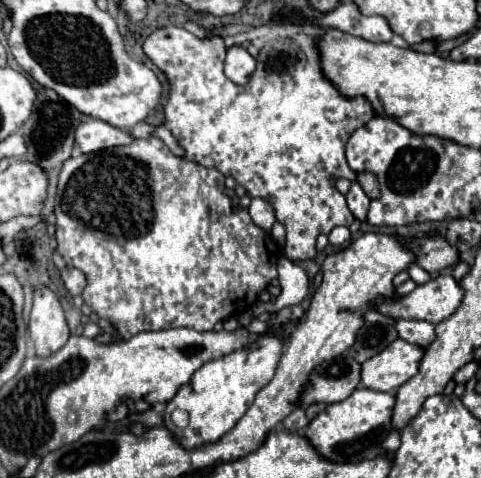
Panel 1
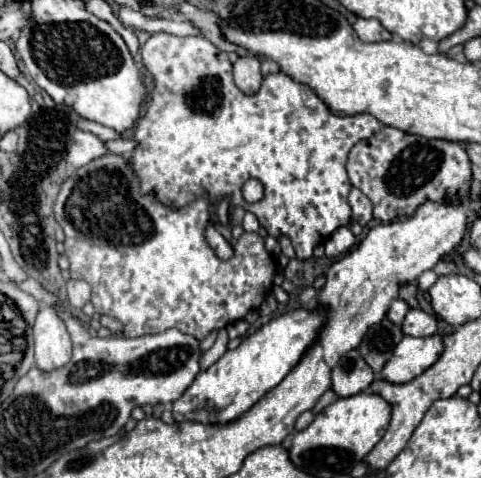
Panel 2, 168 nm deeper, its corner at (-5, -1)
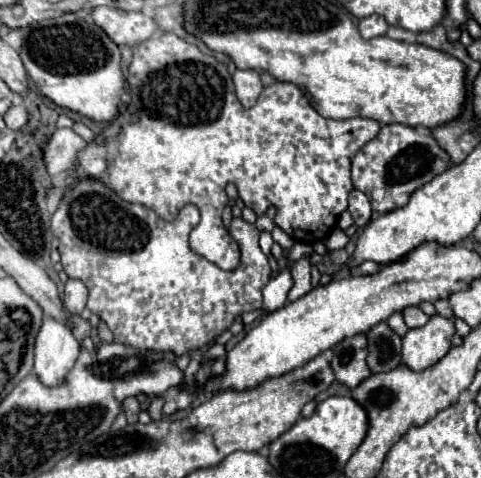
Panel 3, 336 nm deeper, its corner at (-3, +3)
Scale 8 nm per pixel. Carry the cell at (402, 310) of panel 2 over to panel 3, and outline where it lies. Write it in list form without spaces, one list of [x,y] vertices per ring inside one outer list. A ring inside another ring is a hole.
[[[401,312],[391,314],[389,320],[387,320],[387,324],[389,324],[391,330],[395,330],[395,334],[399,334],[399,336],[403,336],[403,334],[407,332],[407,326],[405,326],[405,322],[403,322],[403,314],[401,314]]]

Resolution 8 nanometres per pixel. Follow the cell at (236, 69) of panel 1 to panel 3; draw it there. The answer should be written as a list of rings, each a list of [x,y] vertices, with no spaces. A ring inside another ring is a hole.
[[[237,68],[235,74],[233,74],[233,84],[235,84],[237,98],[245,108],[251,108],[257,102],[261,90],[263,90],[263,84],[259,80],[257,70],[241,70],[241,68]]]

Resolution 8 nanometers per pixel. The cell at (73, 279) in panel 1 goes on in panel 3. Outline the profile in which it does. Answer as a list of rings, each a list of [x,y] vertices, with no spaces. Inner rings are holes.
[[[67,280],[63,304],[67,306],[69,314],[81,314],[81,310],[87,304],[87,296],[89,296],[87,286],[81,280]]]

